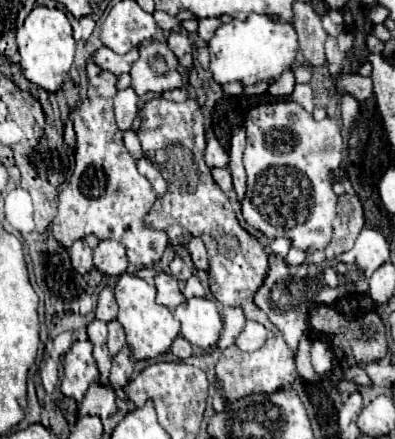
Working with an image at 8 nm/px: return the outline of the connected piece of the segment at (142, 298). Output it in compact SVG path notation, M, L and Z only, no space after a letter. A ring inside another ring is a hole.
M122 274L116 284L116 302L118 302L118 320L124 326L128 346L132 348L134 360L150 360L170 350L170 344L180 332L180 322L172 312L156 302L156 288L146 280L130 274Z

